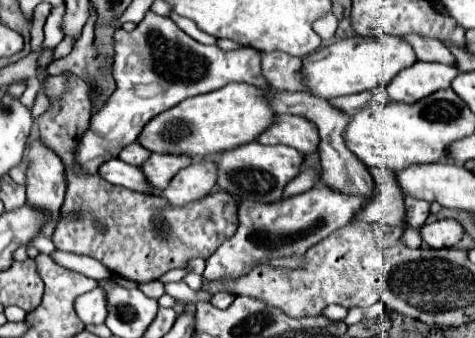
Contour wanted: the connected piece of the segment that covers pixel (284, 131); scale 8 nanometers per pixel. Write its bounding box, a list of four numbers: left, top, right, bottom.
[259,115,319,153]

